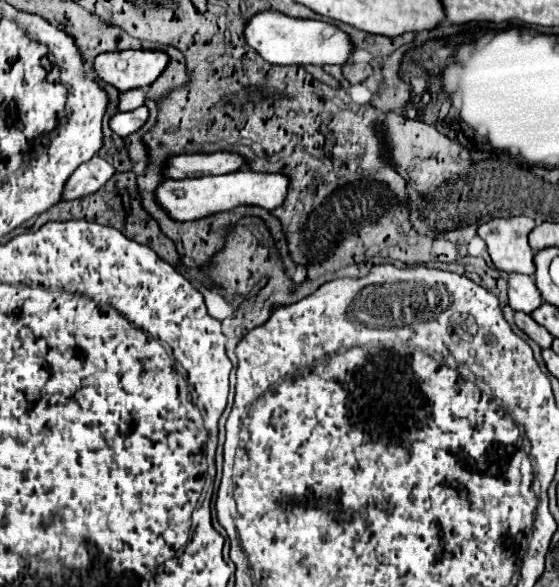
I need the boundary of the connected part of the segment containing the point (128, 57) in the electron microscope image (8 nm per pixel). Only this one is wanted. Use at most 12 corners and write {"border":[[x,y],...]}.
{"border":[[164,51],[98,55],[94,69],[120,91],[150,87],[168,63]]}

